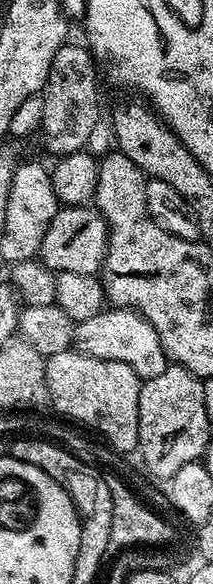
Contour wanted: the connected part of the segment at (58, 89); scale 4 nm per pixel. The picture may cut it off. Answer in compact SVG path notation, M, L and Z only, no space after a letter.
M64 43L57 55L53 55L47 88L41 94L45 103L41 138L56 158L84 152L90 146L87 144L99 125L99 73L95 70L97 62L86 44L71 44Z

